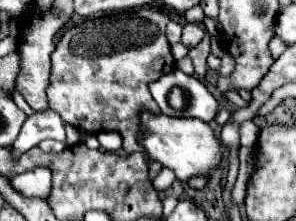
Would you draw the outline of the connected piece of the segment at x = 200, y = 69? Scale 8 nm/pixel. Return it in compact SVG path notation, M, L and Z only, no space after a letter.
M206 33L206 36L203 38L203 40L188 53L192 59L195 73L202 78L206 76L208 71L206 60L210 54L210 39L211 36L209 33Z

